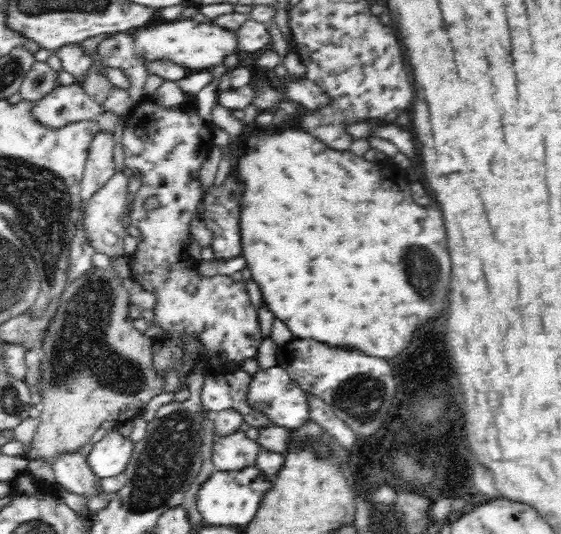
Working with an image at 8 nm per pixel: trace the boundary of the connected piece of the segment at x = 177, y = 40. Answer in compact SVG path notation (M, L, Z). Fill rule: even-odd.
M181 19L168 24L151 23L151 27L146 30L137 30L134 34L129 34L129 32L116 32L102 39L96 52L101 65L127 72L131 80L131 87L126 91L135 102L145 99L143 91L148 72L144 69L144 60L169 60L189 73L193 73L211 70L214 65L223 63L229 55L241 52L236 31L223 29L214 22L200 23L194 19Z

